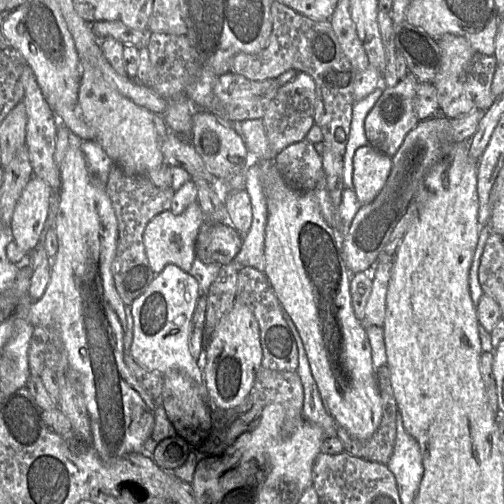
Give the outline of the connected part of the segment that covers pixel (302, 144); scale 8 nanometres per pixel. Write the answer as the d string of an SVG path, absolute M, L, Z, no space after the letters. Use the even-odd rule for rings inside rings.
M306 139L293 143L275 154L274 163L286 183L296 191L314 191L323 182L321 154L314 144Z

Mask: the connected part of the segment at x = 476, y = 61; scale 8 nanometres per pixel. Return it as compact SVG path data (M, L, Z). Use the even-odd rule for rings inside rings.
M445 34L437 43L441 52L441 68L433 85L437 90L440 114L454 119L473 110L486 111L490 108L496 99L491 92L498 65L495 56L476 51L464 37L455 34Z

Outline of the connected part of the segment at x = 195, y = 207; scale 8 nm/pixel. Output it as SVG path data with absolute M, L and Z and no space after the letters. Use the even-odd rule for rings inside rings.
M198 201L191 203L183 213L174 214L165 210L154 216L146 225L143 239L146 255L155 274L167 264L174 264L189 271L196 257L196 238L206 217Z

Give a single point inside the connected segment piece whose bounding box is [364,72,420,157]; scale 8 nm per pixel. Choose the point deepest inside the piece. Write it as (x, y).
(393, 116)

